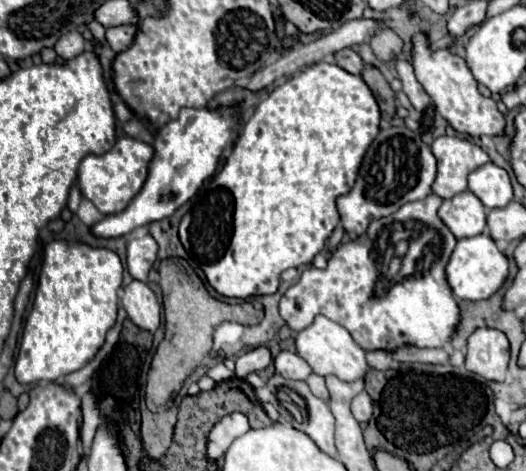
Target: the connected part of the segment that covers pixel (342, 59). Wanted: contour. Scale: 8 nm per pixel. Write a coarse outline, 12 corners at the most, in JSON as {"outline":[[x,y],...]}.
{"outline":[[350,47],[334,55],[342,69],[360,75],[364,61]]}

